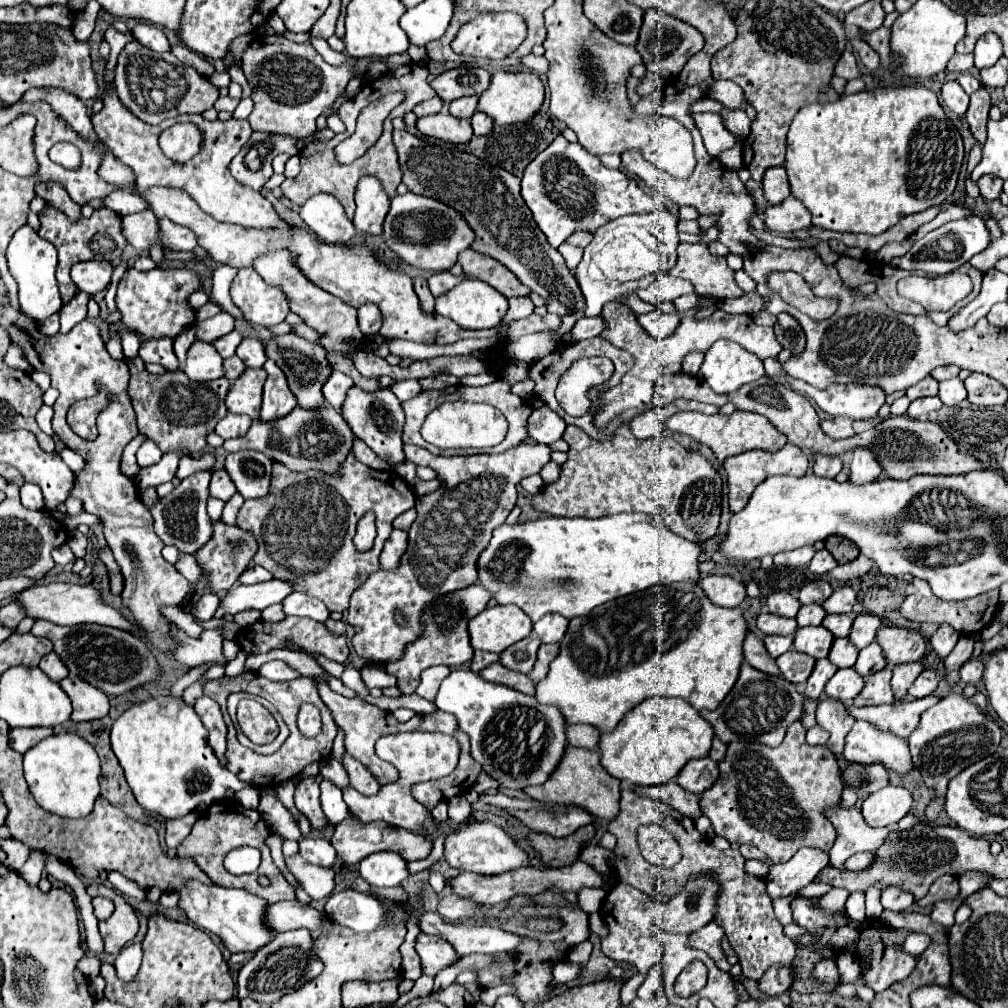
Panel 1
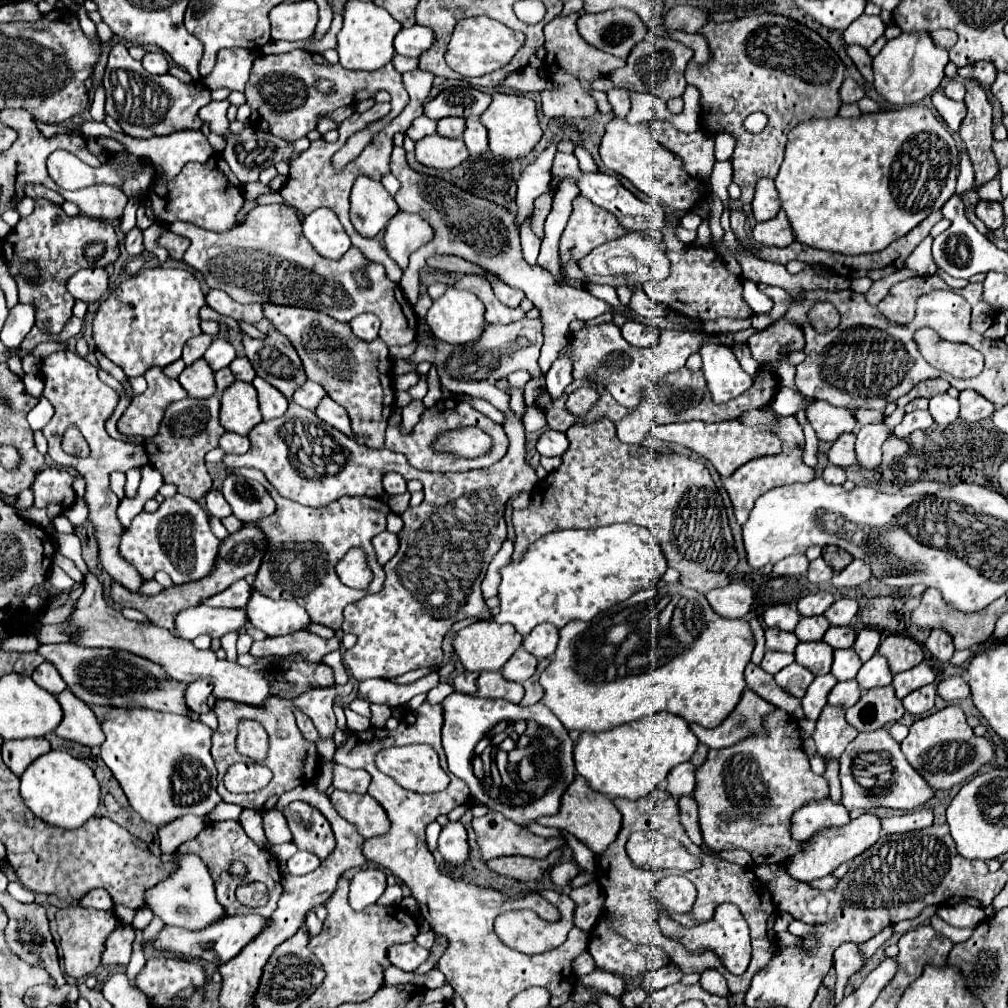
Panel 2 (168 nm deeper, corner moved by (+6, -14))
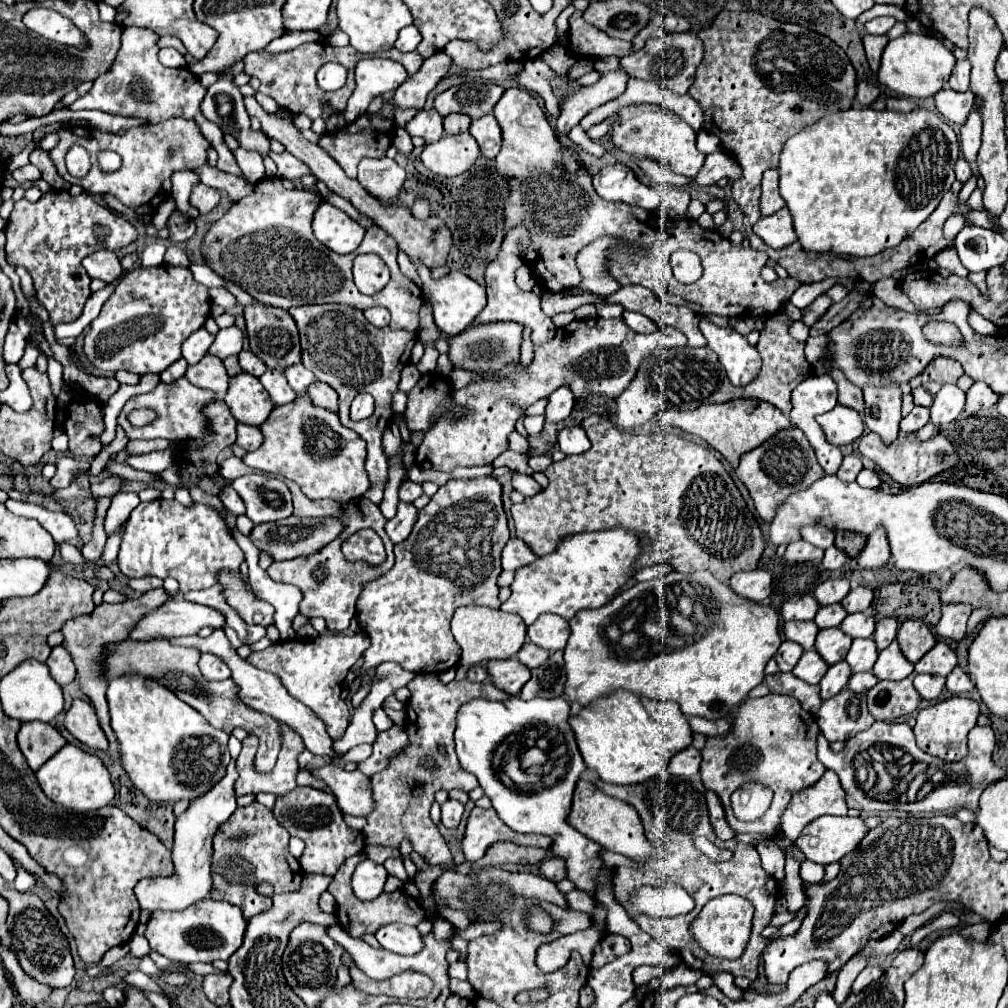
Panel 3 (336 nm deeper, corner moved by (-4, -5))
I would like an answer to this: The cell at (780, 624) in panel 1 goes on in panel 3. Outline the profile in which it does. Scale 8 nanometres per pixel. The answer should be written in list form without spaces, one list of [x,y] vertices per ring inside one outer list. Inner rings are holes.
[[[784,622],[784,638],[800,644],[804,650],[812,650],[818,634],[818,626],[814,622]]]

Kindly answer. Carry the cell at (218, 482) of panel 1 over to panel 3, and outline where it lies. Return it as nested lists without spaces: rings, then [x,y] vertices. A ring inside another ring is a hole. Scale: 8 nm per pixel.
[[[230,484],[220,490],[218,498],[222,500],[222,504],[224,504],[224,508],[226,508],[228,512],[232,512],[232,514],[236,514],[236,516],[244,514],[244,502],[240,502],[240,496],[236,494],[236,490],[234,490]]]

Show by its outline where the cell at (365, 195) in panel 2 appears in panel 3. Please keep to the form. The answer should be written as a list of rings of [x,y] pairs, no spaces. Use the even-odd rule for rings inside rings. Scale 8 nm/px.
[[[364,158],[358,166],[358,182],[384,206],[398,202],[406,170],[390,158]]]

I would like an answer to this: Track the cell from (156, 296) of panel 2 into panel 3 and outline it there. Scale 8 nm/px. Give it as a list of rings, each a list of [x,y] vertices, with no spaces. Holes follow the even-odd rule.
[[[160,264],[152,268],[136,266],[134,270],[126,272],[112,292],[112,296],[106,300],[102,306],[100,316],[92,322],[90,332],[84,338],[84,354],[86,358],[100,370],[104,372],[116,372],[116,370],[128,370],[134,374],[148,374],[156,372],[160,374],[166,370],[172,362],[182,358],[182,344],[184,340],[200,330],[210,316],[210,294],[204,286],[200,286],[190,268],[182,266],[170,266],[170,264]]]

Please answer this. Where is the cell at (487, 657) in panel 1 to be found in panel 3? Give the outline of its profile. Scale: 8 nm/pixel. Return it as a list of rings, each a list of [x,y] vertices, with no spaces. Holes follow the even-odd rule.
[[[476,664],[476,666],[470,666],[468,668],[468,676],[466,676],[470,682],[484,682],[488,678],[488,672],[486,672],[486,666],[484,664]]]

